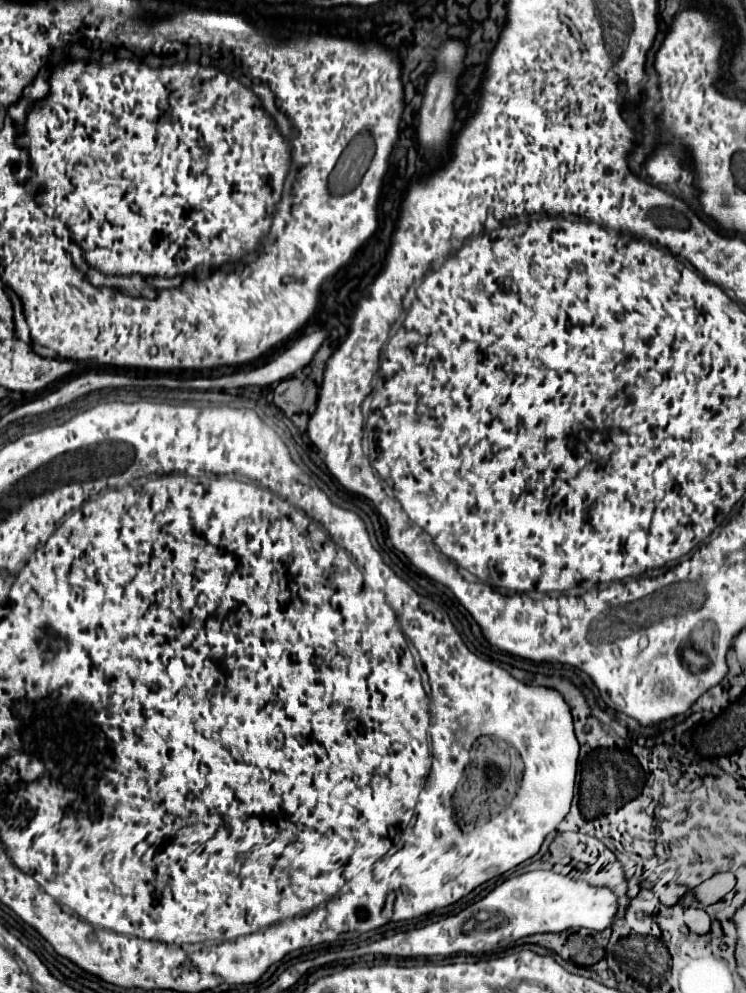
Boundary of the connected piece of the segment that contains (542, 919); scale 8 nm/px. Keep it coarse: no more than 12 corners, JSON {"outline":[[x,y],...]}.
{"outline":[[551,871],[503,881],[427,927],[298,962],[506,951],[569,927],[603,931],[611,889]]}

